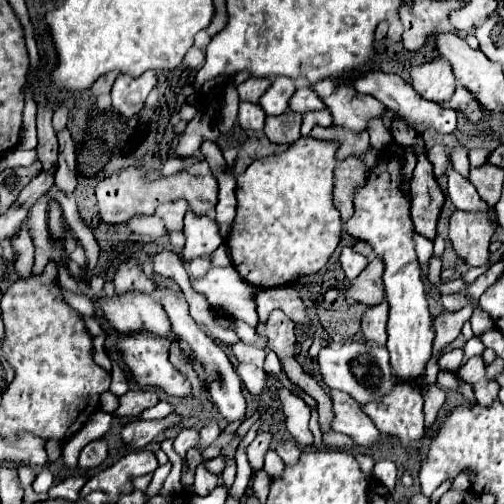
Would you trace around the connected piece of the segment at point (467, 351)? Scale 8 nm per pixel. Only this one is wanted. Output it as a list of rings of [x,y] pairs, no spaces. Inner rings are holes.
[[[472,337],[472,339],[462,347],[462,351],[464,351],[464,359],[462,359],[460,367],[462,367],[470,357],[474,357],[474,355],[482,355],[484,345],[482,345],[482,341],[480,341],[478,337]]]

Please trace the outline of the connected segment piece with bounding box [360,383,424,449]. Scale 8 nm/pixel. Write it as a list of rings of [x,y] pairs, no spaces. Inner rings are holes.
[[[396,383],[394,391],[378,403],[362,403],[362,411],[382,433],[396,435],[406,449],[416,449],[424,435],[422,395],[408,383]]]

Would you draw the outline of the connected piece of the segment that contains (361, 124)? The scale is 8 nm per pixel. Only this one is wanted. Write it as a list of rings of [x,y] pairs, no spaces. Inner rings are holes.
[[[348,83],[336,85],[332,95],[324,97],[322,101],[330,109],[334,125],[346,127],[354,133],[364,131],[368,119],[382,117],[384,113],[384,105],[378,99],[374,99],[372,95],[356,93]]]

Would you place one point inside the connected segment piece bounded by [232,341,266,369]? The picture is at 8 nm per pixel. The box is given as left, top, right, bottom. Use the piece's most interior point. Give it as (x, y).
(246, 353)

